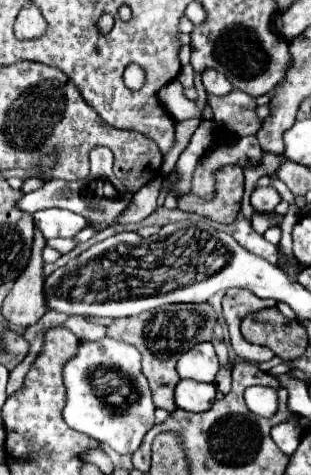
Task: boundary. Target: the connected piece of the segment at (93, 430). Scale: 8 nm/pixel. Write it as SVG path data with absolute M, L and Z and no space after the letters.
M112 337L98 341L80 339L78 351L64 365L64 385L66 385L66 405L64 421L80 433L110 445L118 453L134 453L142 437L154 425L154 401L146 377L140 367L140 351Z

